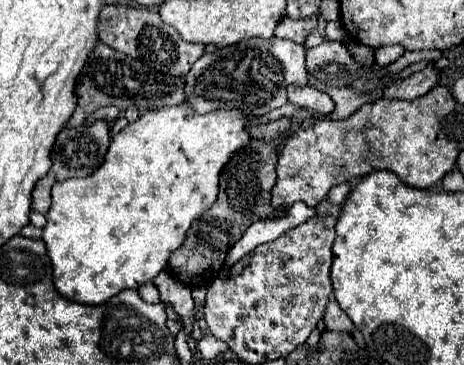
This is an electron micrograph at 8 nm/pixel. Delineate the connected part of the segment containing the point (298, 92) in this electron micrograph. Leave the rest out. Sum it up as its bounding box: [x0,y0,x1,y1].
[288,87,334,115]

